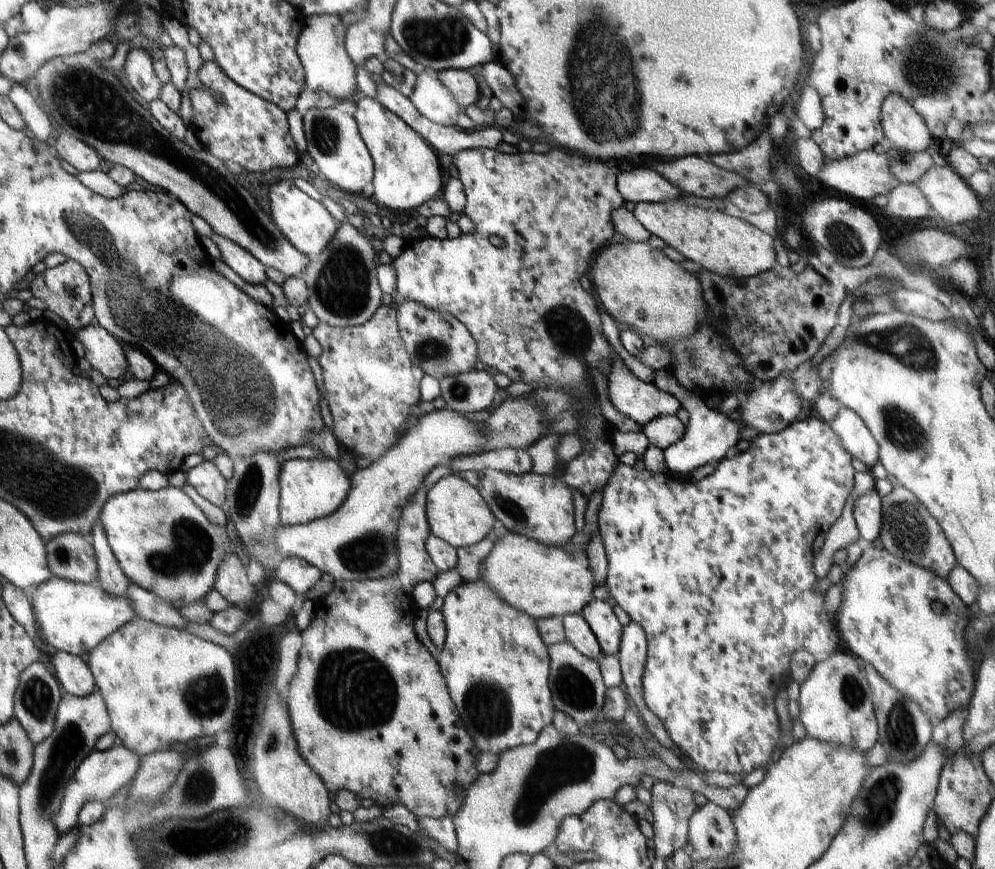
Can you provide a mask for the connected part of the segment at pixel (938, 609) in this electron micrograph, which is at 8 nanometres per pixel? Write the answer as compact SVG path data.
M874 544L866 545L864 554L842 578L842 604L833 619L839 638L844 640L850 652L872 666L896 692L916 702L933 724L942 722L960 708L968 708L976 686L977 667L964 648L964 632L971 614L950 584L932 570L898 558L884 548L876 548Z

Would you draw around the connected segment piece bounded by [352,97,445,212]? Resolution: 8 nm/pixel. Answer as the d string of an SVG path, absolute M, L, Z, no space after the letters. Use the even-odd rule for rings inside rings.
M364 97L356 104L356 112L352 114L356 120L358 131L374 166L374 195L372 200L379 206L390 210L406 210L412 212L412 208L422 206L424 202L434 199L438 192L442 191L441 168L445 161L430 147L430 144L420 136L418 131L412 129L404 120L396 114L381 106L377 101Z

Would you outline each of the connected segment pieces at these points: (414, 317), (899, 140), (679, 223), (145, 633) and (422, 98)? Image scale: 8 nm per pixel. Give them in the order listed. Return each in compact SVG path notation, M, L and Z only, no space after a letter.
M402 298L398 301L400 304L395 305L398 312L398 318L396 318L398 330L412 364L418 366L425 375L438 381L446 376L457 376L476 370L478 360L476 342L460 320L452 314L426 308L424 304L414 302L414 300Z
M890 92L880 108L880 125L887 148L925 152L936 144L928 132L925 115L905 94Z
M666 200L658 203L639 203L633 212L634 217L653 236L664 240L668 246L676 248L684 254L684 258L696 262L709 272L720 274L720 276L734 279L744 279L769 272L777 265L777 254L774 249L774 239L768 234L761 232L758 228L748 224L746 220L729 216L720 210L704 210L686 204L683 200Z
M134 616L132 620L122 624L116 632L110 634L101 644L96 646L96 649L87 657L87 664L94 676L99 694L104 700L104 705L107 706L112 733L115 737L120 738L120 742L123 742L125 748L130 748L140 758L152 752L169 751L170 744L174 744L174 742L192 744L212 739L216 734L228 731L230 724L232 724L234 708L236 708L236 690L234 690L234 684L236 684L236 680L234 680L236 678L235 661L233 660L233 655L220 644L201 640L192 634L188 634L188 632L178 630L178 628L160 626L160 624Z
M426 73L417 76L409 100L422 116L441 126L457 127L457 116L463 111L450 90L438 78Z

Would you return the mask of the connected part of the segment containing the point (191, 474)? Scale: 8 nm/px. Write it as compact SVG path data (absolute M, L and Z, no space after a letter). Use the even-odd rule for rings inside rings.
M204 460L201 464L185 469L188 484L215 506L222 507L226 501L226 480L212 462Z

